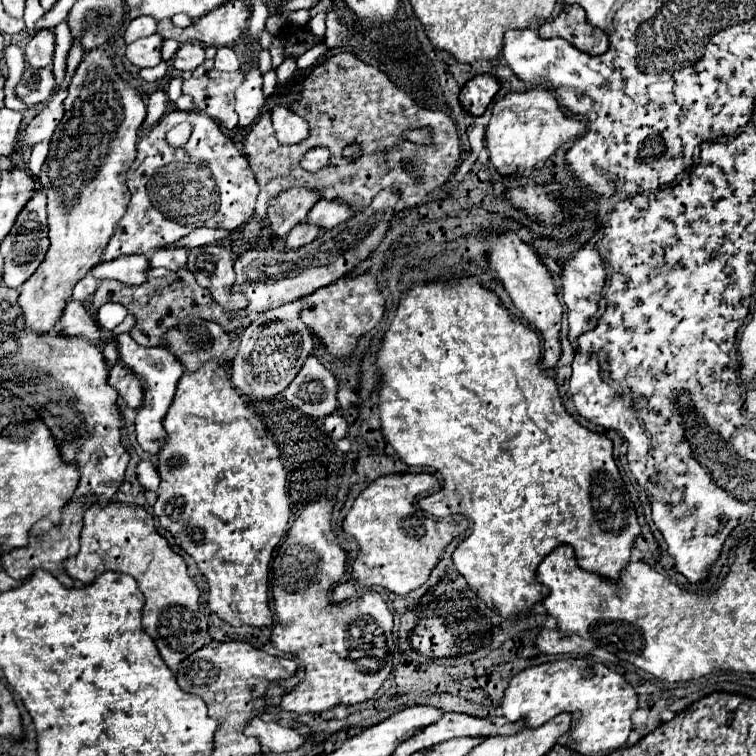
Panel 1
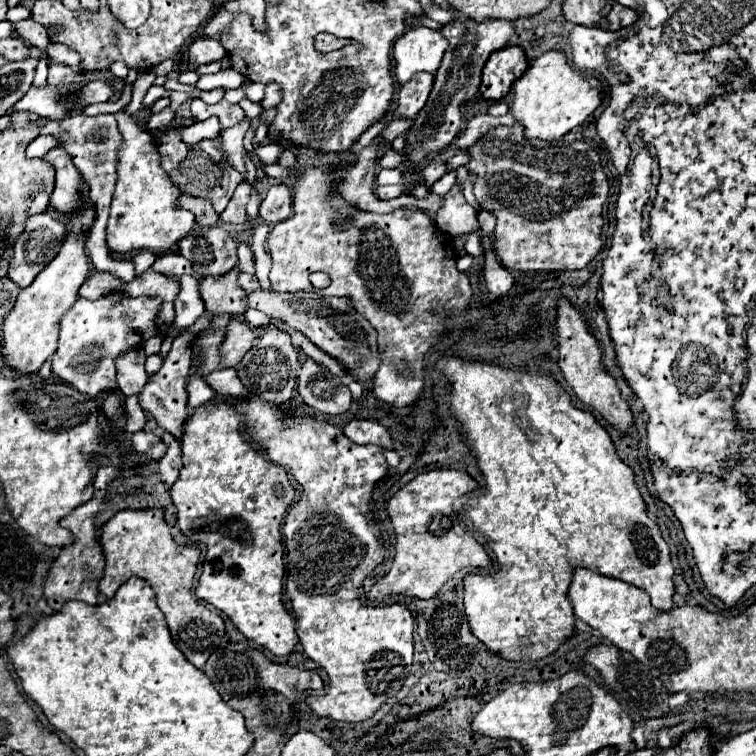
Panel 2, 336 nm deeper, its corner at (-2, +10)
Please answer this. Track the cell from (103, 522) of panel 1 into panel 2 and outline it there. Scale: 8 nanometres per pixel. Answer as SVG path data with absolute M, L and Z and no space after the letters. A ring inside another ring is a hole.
M123 510L117 512L101 530L101 544L105 554L105 578L99 584L103 596L113 598L117 588L131 576L143 578L157 594L157 604L165 614L173 642L187 660L197 668L203 668L207 658L219 648L225 636L225 624L219 614L207 610L205 604L193 598L193 576L199 564L199 548L179 546L167 522L163 520L163 510Z

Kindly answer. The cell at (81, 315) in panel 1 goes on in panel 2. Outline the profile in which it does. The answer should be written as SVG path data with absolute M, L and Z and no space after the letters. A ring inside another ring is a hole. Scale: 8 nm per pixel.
M135 350L119 356L117 364L117 384L119 390L127 396L139 394L147 384L147 372L145 372L145 352Z

